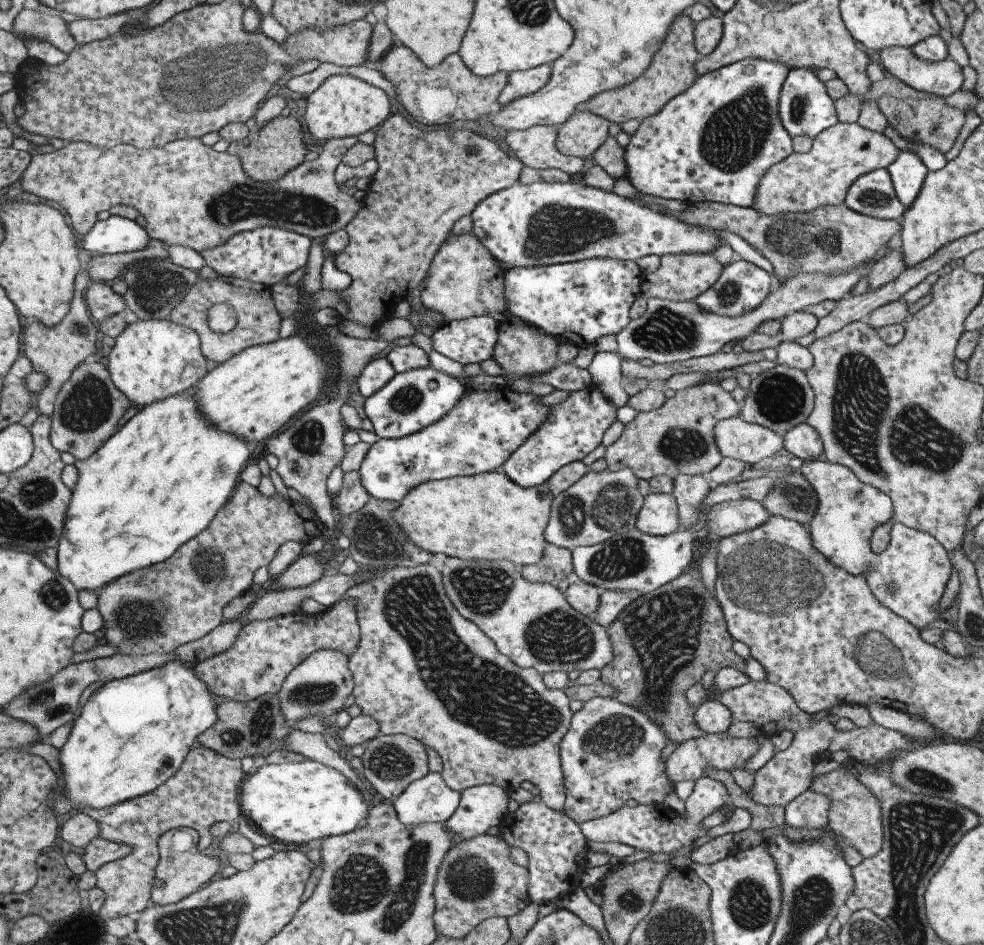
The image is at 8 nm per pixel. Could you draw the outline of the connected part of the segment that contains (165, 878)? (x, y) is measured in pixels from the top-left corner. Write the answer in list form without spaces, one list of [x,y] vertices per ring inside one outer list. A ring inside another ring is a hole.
[[[161,834],[156,843],[158,861],[155,865],[153,884],[150,890],[150,902],[161,906],[161,908],[167,903],[176,903],[185,898],[188,894],[199,889],[199,886],[207,884],[208,880],[211,880],[211,876],[217,870],[221,870],[218,859],[205,856],[195,848],[183,850],[183,852],[175,850],[171,845],[171,836],[167,838],[167,834]]]

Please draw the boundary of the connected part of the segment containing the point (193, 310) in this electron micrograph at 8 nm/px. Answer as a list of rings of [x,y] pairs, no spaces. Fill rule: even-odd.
[[[223,276],[199,279],[195,282],[183,300],[170,312],[169,320],[194,330],[200,340],[201,354],[207,360],[219,363],[246,348],[275,341],[278,338],[278,328],[282,322],[282,318],[275,310],[270,287]],[[215,303],[227,303],[235,311],[236,325],[228,333],[213,332],[207,324],[206,310]]]

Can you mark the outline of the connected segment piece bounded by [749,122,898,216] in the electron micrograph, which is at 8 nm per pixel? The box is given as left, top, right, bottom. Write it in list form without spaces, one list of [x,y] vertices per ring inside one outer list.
[[[835,123],[812,138],[806,153],[788,154],[772,164],[759,178],[749,208],[759,214],[804,213],[821,205],[840,205],[849,185],[861,175],[884,169],[895,160],[898,149],[891,140],[857,123]]]

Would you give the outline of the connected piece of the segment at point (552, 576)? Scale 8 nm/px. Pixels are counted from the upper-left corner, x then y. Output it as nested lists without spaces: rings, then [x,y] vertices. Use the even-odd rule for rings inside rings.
[[[545,546],[539,562],[518,567],[520,575],[532,583],[549,583],[556,587],[572,571],[570,551],[559,547]]]

